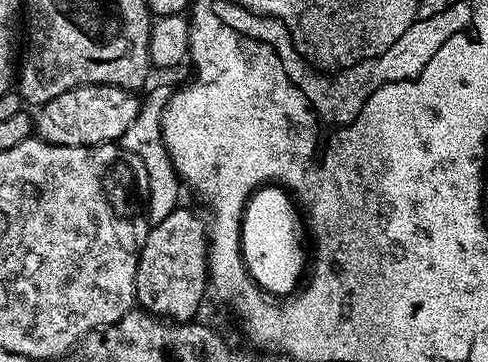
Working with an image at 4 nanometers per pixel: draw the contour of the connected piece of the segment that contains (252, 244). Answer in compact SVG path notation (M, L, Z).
M265 184L248 198L240 225L244 266L253 282L273 297L287 297L299 287L299 280L301 283L306 270L301 230L304 230L301 215L293 197L283 187Z

